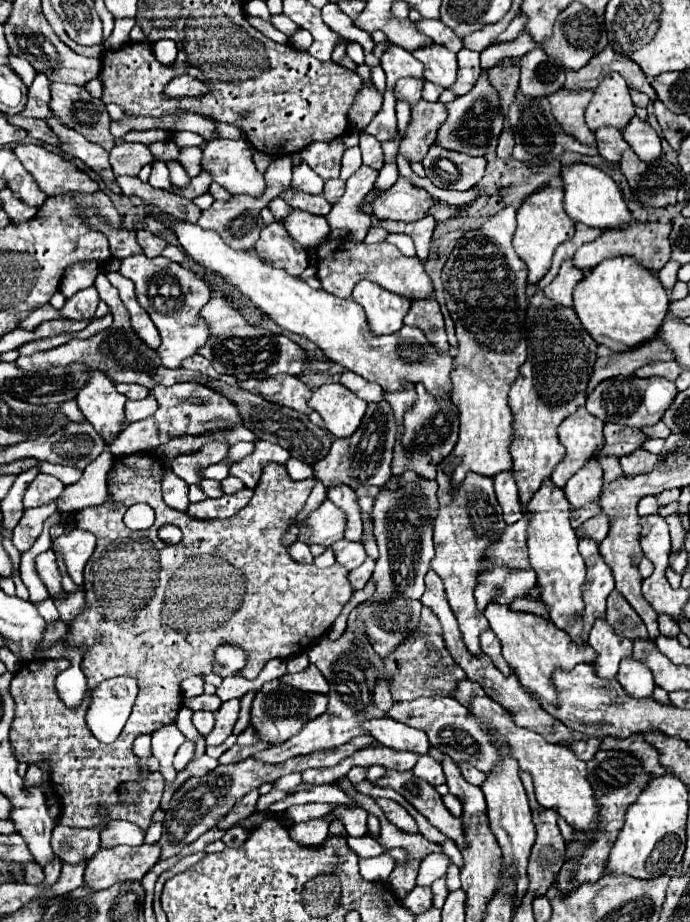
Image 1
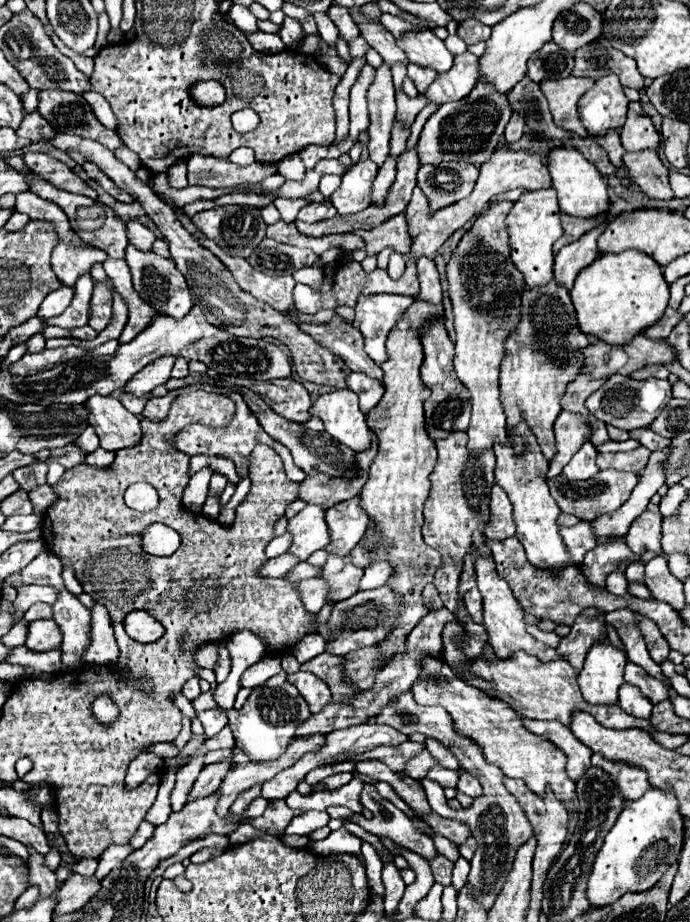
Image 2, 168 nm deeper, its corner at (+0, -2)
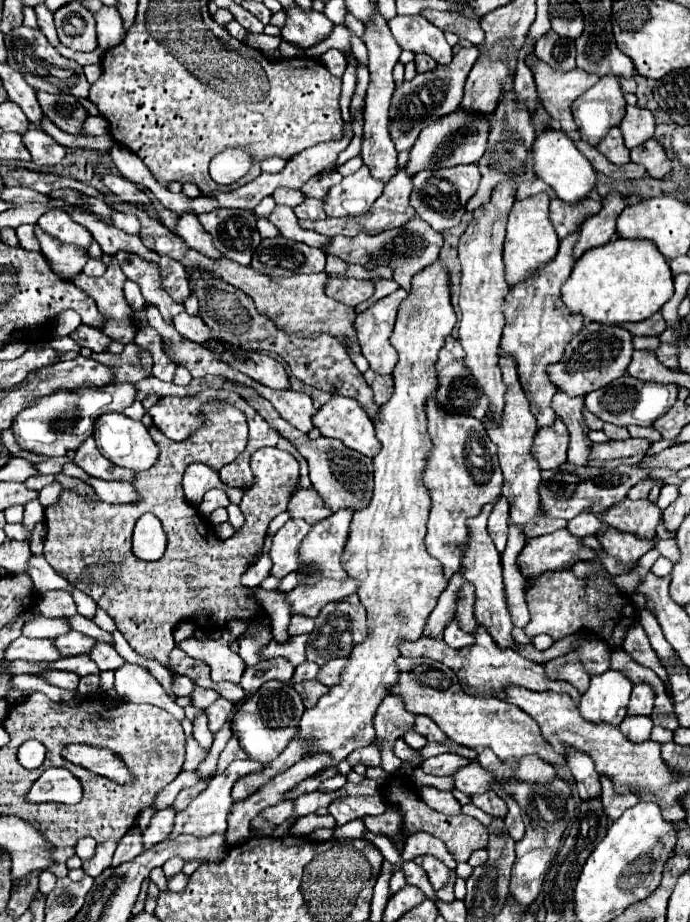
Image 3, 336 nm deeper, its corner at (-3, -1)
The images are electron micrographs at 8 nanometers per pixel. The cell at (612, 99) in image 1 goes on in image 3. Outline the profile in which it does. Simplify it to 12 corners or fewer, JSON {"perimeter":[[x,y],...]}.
{"perimeter":[[614,75],[572,103],[580,139],[598,145],[624,117]]}

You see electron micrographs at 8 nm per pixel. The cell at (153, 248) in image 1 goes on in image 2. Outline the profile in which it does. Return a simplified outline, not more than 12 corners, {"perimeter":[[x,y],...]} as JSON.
{"perimeter":[[135,220],[127,222],[127,236],[141,252],[149,252],[155,234]]}

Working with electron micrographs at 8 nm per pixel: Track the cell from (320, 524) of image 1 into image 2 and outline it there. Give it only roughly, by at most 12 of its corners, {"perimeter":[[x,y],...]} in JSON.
{"perimeter":[[307,504],[287,530],[299,560],[329,544],[325,510]]}

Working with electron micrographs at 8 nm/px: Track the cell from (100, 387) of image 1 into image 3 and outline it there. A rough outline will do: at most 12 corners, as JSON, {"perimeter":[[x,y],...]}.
{"perimeter":[[96,421],[94,441],[114,465],[146,471],[160,455],[142,421]]}

